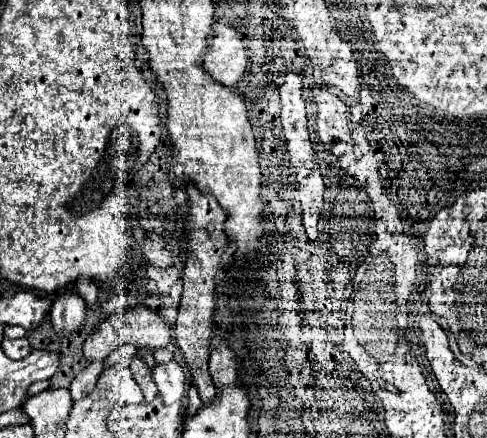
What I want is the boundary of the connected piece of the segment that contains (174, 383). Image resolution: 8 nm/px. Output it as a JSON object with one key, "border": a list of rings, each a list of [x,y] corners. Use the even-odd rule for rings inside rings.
{"border":[[[176,362],[154,366],[152,380],[156,382],[158,394],[162,396],[164,404],[174,404],[174,402],[182,400],[186,378],[184,378],[182,368]]]}

